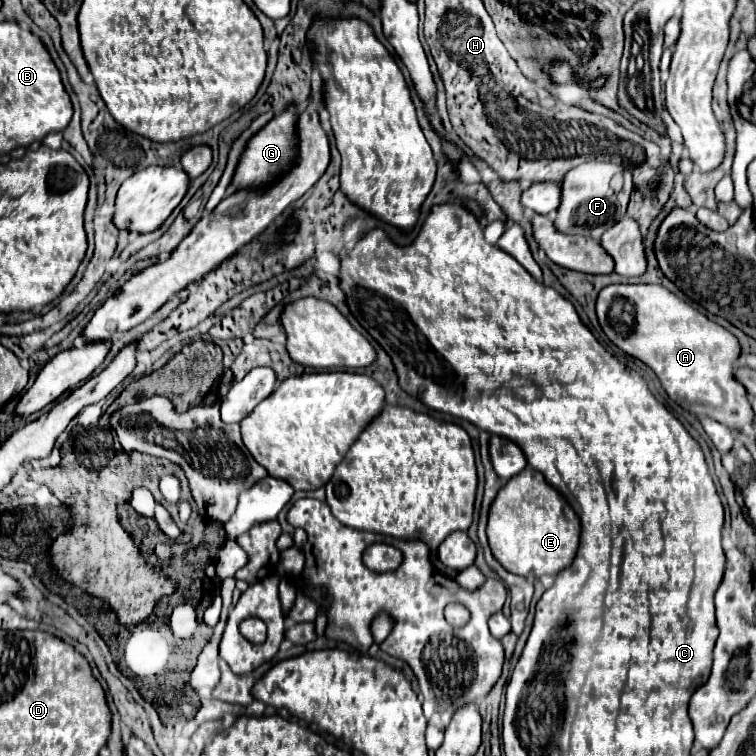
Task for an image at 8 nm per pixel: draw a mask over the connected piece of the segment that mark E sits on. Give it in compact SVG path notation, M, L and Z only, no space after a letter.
M526 467L522 473L514 475L496 495L490 515L488 515L488 541L494 557L514 575L522 577L542 577L542 575L558 575L562 569L572 565L578 545L580 545L580 519L574 513L574 509L568 505L568 501L544 479L542 473L538 473L532 467Z

